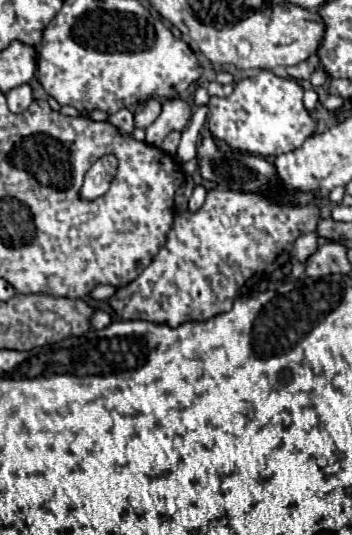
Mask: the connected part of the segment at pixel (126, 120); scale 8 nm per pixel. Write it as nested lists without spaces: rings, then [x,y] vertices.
[[[120,109],[108,117],[108,123],[114,125],[122,135],[132,135],[134,130],[134,115],[128,109]]]

